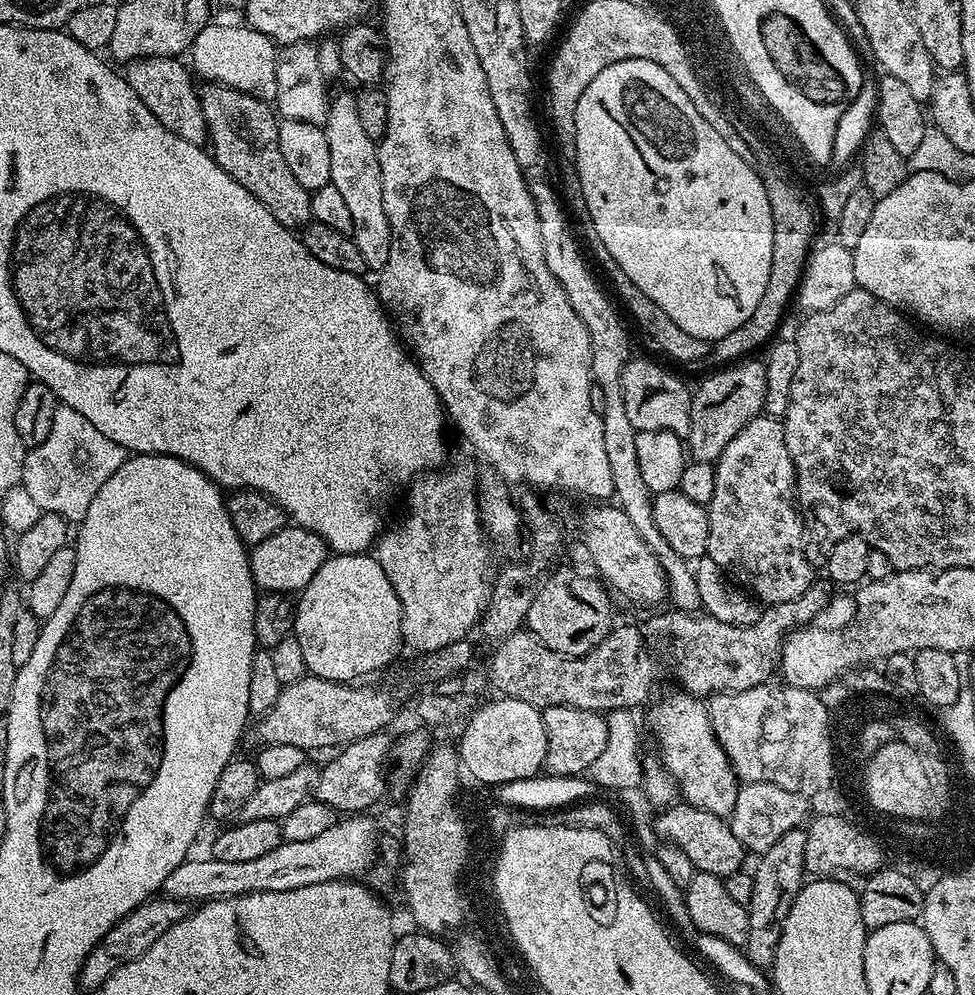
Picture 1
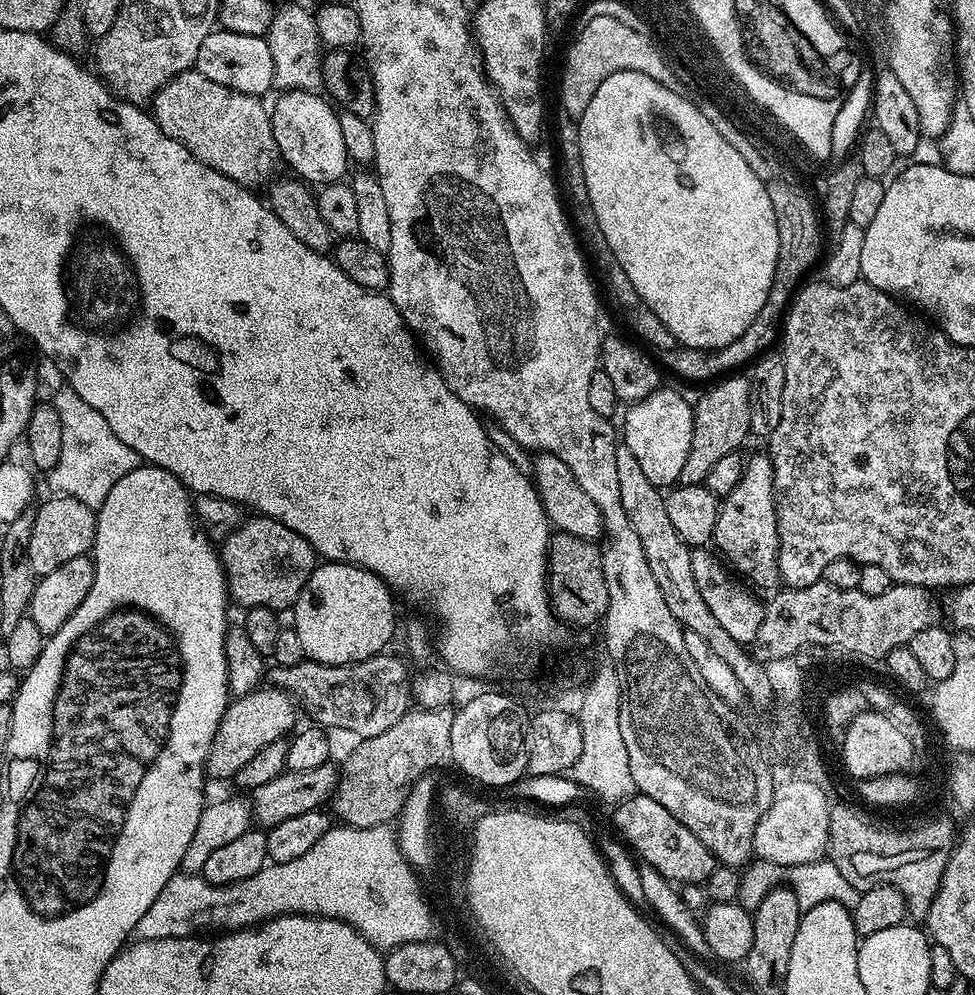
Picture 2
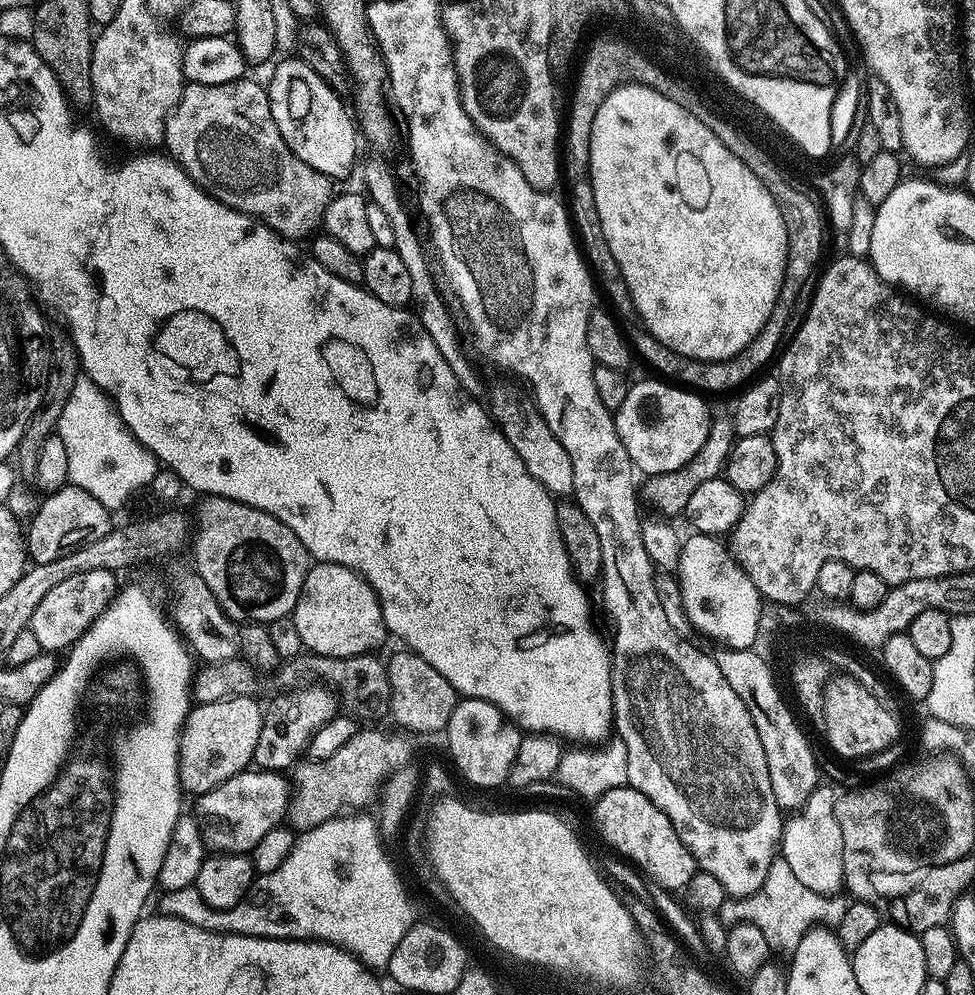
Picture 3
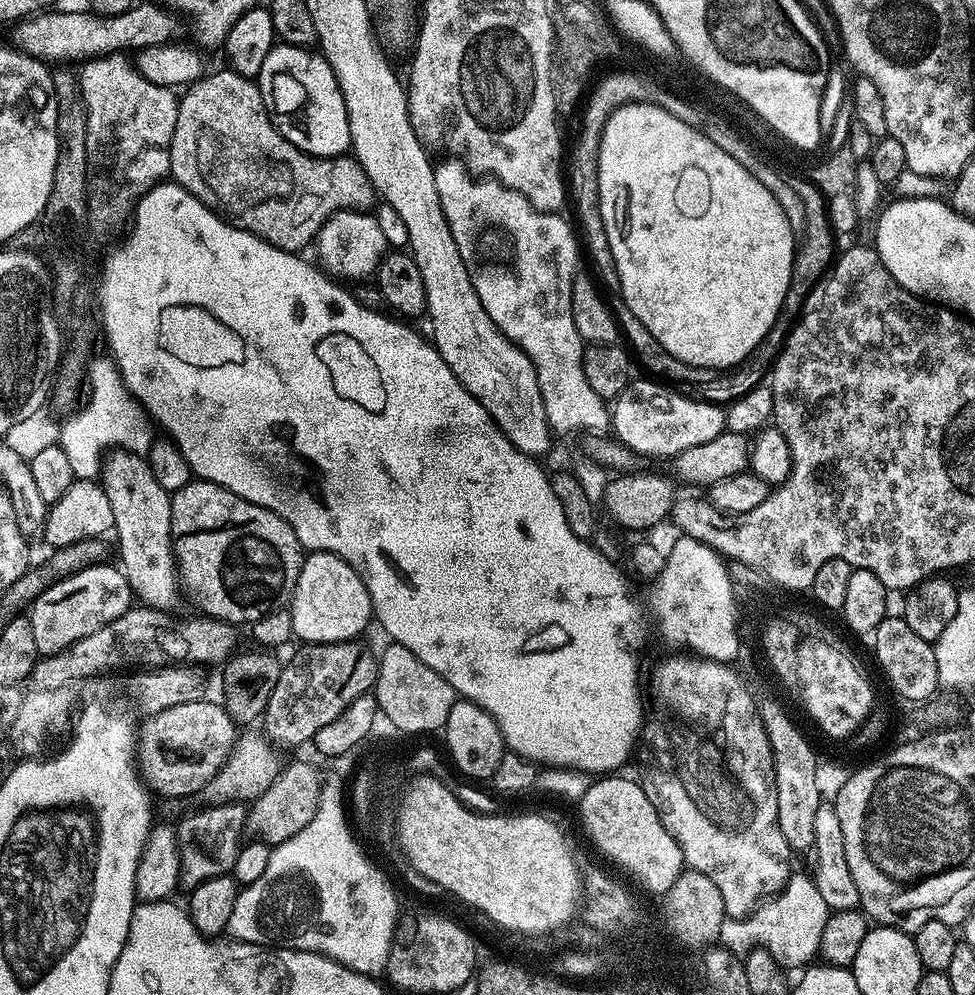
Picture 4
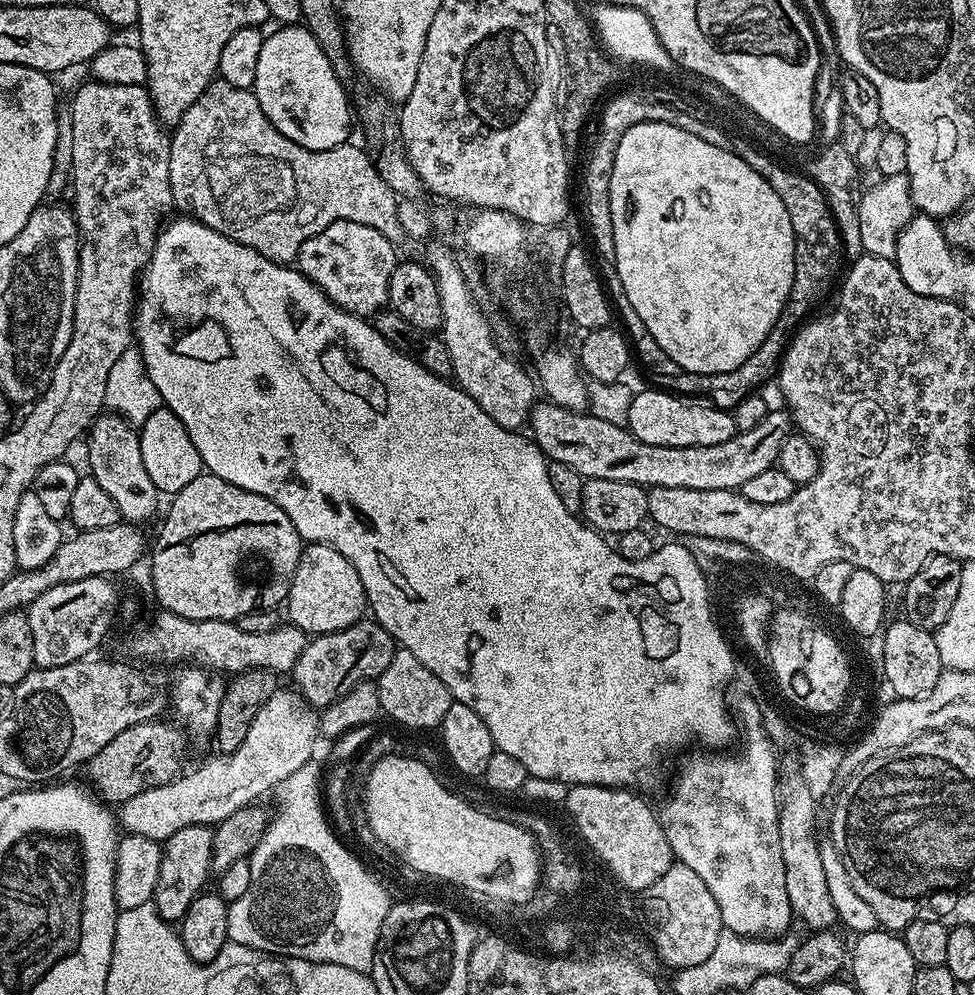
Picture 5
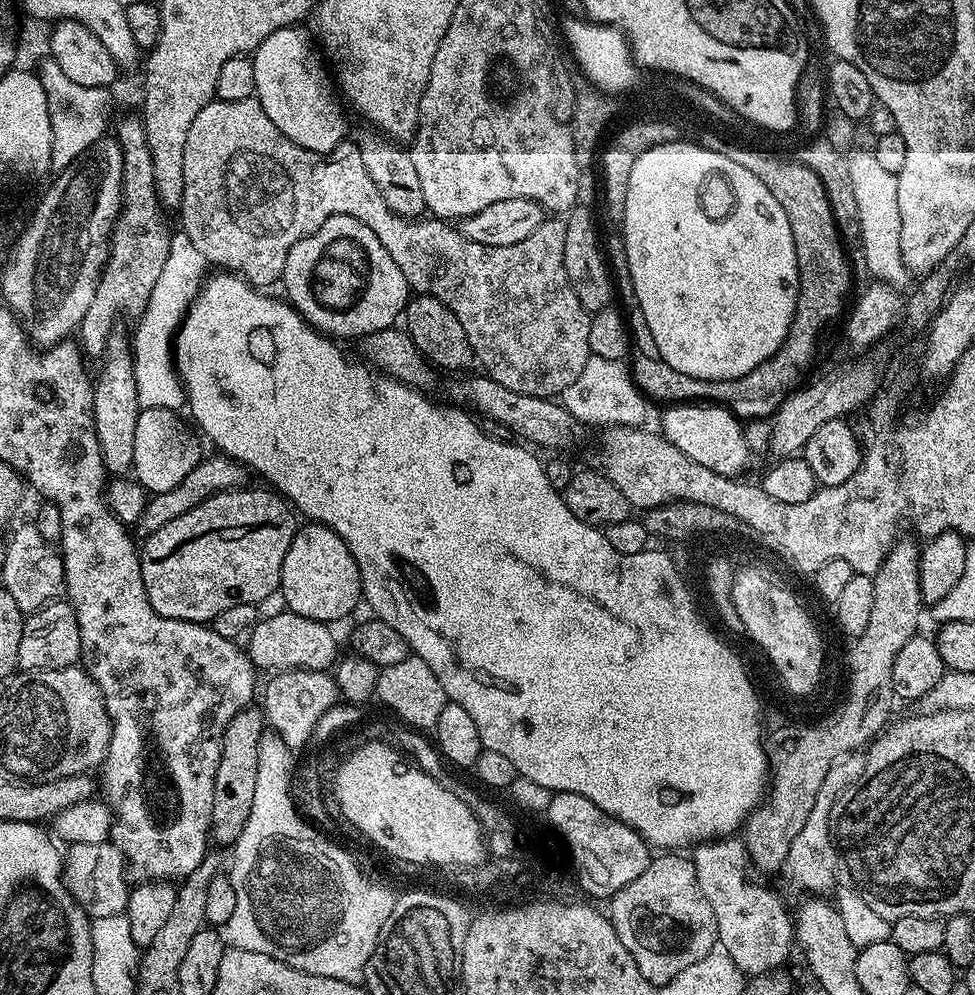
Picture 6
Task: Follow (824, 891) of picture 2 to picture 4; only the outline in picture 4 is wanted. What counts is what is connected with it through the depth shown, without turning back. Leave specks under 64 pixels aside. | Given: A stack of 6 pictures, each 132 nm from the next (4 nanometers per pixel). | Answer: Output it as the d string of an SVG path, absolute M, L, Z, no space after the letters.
M796 870L776 895L761 902L748 916L724 919L718 940L737 954L747 953L753 946L766 948L781 968L800 970L817 959L829 915L830 909L822 894L818 894L815 879Z

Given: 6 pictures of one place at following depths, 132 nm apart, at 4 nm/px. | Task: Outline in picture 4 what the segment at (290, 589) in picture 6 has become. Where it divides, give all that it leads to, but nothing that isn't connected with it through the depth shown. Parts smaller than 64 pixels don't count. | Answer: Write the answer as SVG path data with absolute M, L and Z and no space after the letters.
M308 552L300 567L296 589L292 592L290 611L294 618L295 639L305 645L355 641L373 623L372 599L362 578L342 558L329 552Z

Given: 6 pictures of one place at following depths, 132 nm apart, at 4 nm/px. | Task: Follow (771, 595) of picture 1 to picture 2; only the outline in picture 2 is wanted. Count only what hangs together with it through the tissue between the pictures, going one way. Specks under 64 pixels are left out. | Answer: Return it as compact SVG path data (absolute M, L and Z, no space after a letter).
M768 455L747 457L740 481L734 485L727 496L720 500L720 513L718 522L714 526L712 540L715 551L749 585L757 584L760 588L773 587L772 589L775 589L781 583L776 561L780 543L776 525L774 474L772 473L772 460Z

